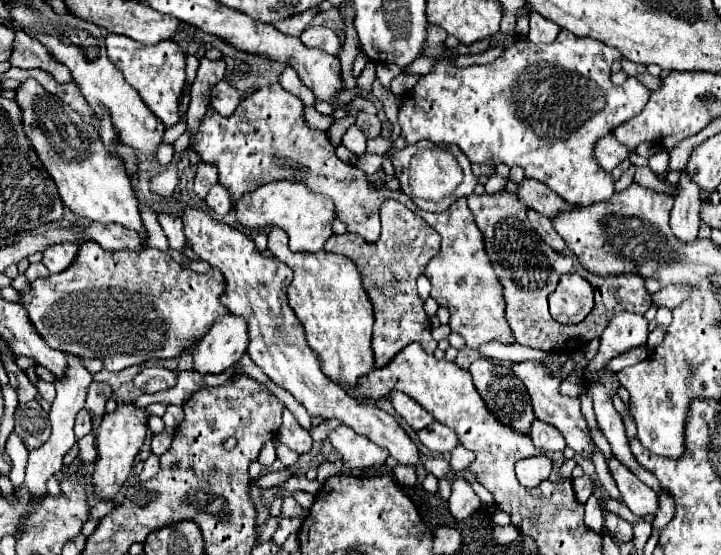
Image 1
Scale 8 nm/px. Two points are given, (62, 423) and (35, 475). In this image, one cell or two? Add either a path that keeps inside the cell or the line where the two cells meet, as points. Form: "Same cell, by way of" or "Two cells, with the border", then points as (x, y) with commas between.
Same cell, by way of (54, 453)

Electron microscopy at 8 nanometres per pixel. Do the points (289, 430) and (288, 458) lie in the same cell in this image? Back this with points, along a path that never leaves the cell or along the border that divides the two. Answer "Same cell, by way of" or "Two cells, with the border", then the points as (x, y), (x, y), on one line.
Two cells, with the border (278, 442), (282, 442), (284, 445), (287, 445), (290, 449), (292, 449), (292, 451), (298, 453), (300, 456)

